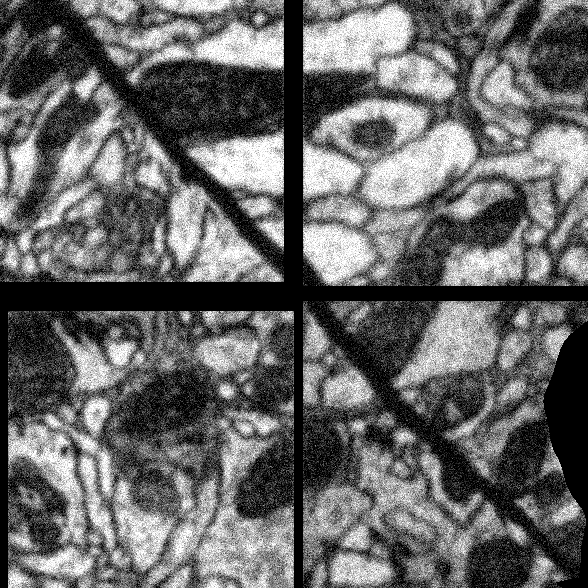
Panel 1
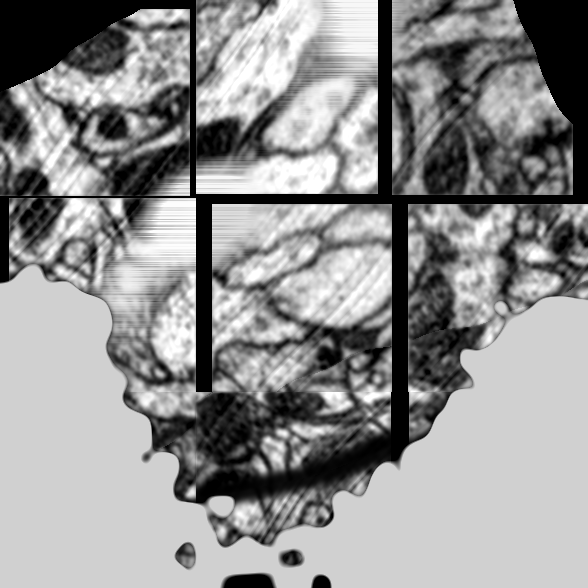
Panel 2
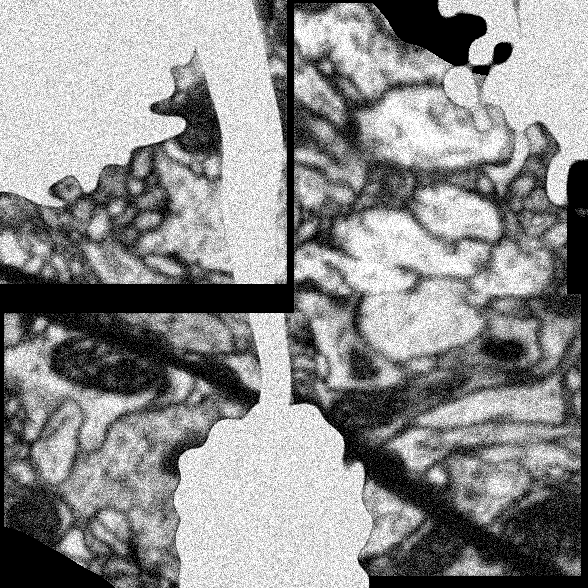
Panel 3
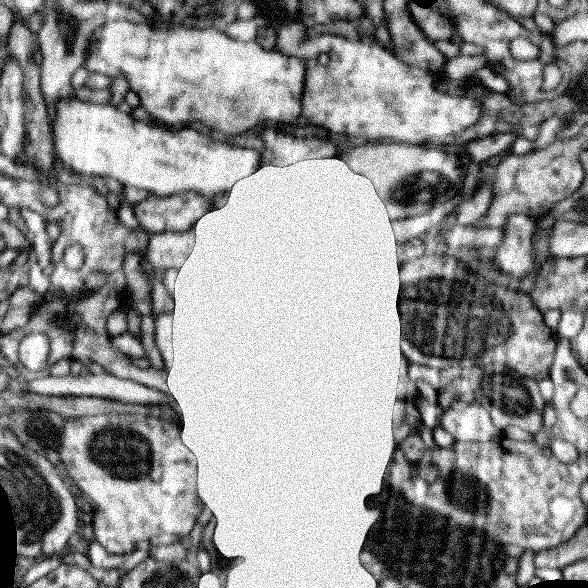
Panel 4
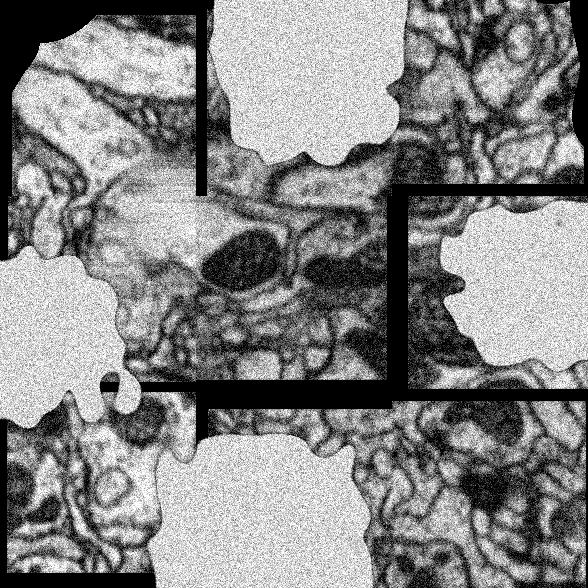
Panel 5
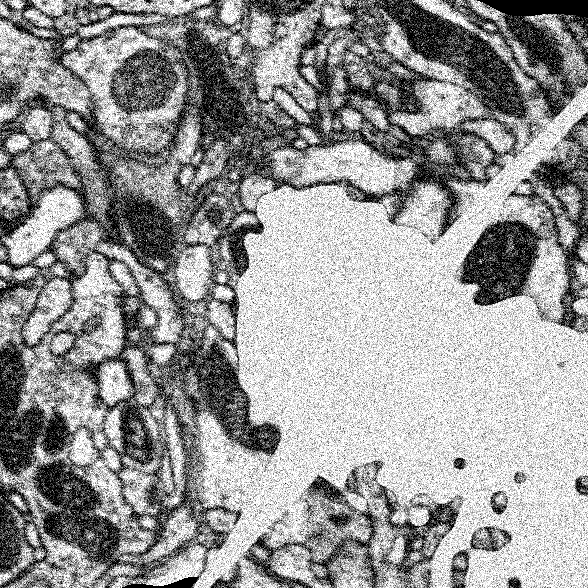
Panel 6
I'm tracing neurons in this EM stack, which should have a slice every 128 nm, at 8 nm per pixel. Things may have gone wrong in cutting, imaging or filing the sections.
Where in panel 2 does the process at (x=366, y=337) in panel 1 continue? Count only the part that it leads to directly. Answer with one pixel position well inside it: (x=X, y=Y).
(x=459, y=306)

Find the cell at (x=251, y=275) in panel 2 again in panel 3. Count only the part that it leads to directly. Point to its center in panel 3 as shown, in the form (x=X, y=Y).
(x=364, y=270)

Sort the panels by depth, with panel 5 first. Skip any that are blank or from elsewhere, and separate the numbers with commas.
5, 4, 6, 1, 2, 3

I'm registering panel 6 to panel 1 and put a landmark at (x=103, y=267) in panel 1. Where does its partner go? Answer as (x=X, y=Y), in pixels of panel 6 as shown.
(x=326, y=76)

